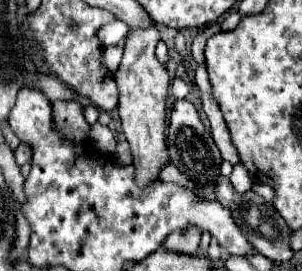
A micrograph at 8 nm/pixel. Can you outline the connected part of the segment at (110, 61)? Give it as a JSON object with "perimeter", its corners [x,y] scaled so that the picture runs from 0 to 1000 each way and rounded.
{"perimeter":[[[358,170],[344,177],[344,244],[358,258],[384,258],[404,214],[404,170]]]}

